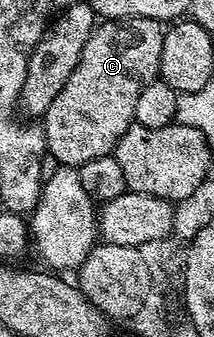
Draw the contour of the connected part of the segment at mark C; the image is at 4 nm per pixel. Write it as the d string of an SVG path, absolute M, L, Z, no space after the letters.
M115 18L94 25L93 35L87 40L87 44L83 44L75 72L71 72L67 84L59 92L59 96L51 100L43 116L45 149L48 154L55 156L60 165L76 168L87 164L87 160L95 160L116 151L117 141L134 125L139 92L143 92L147 84L158 81L164 35L162 23L156 22L154 18Z

